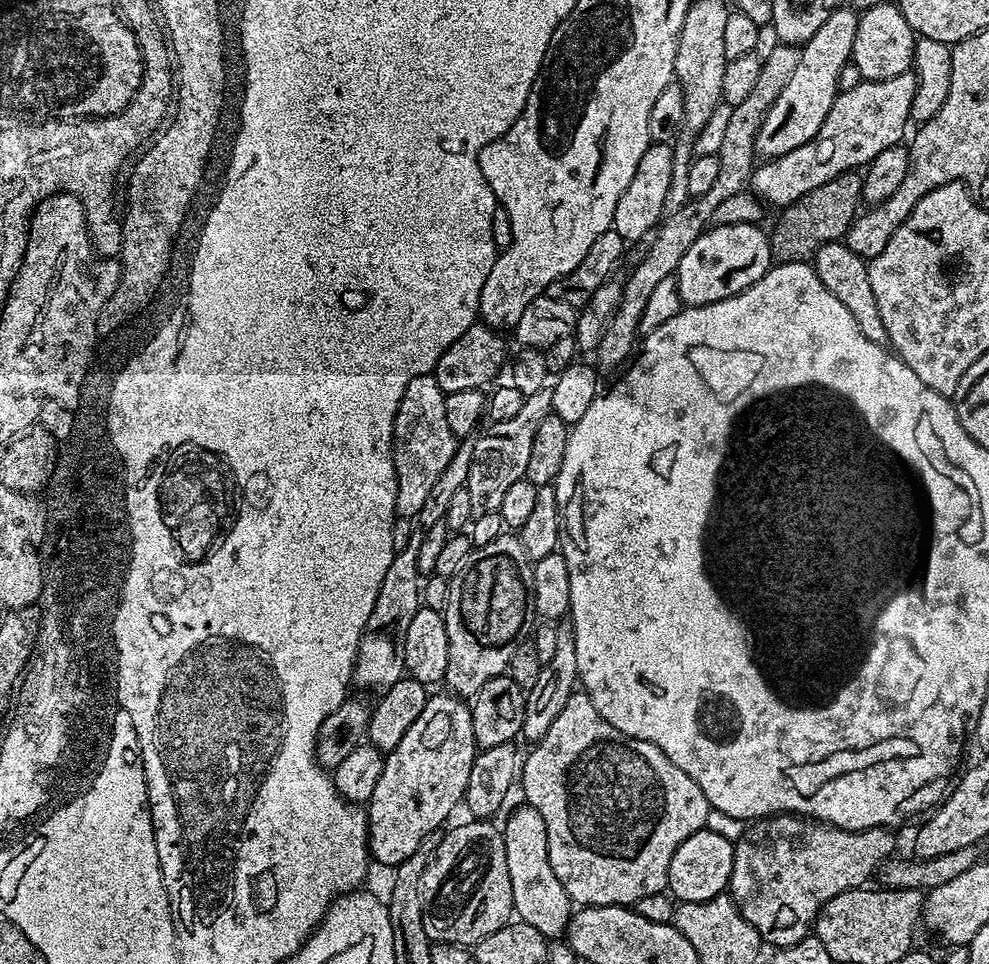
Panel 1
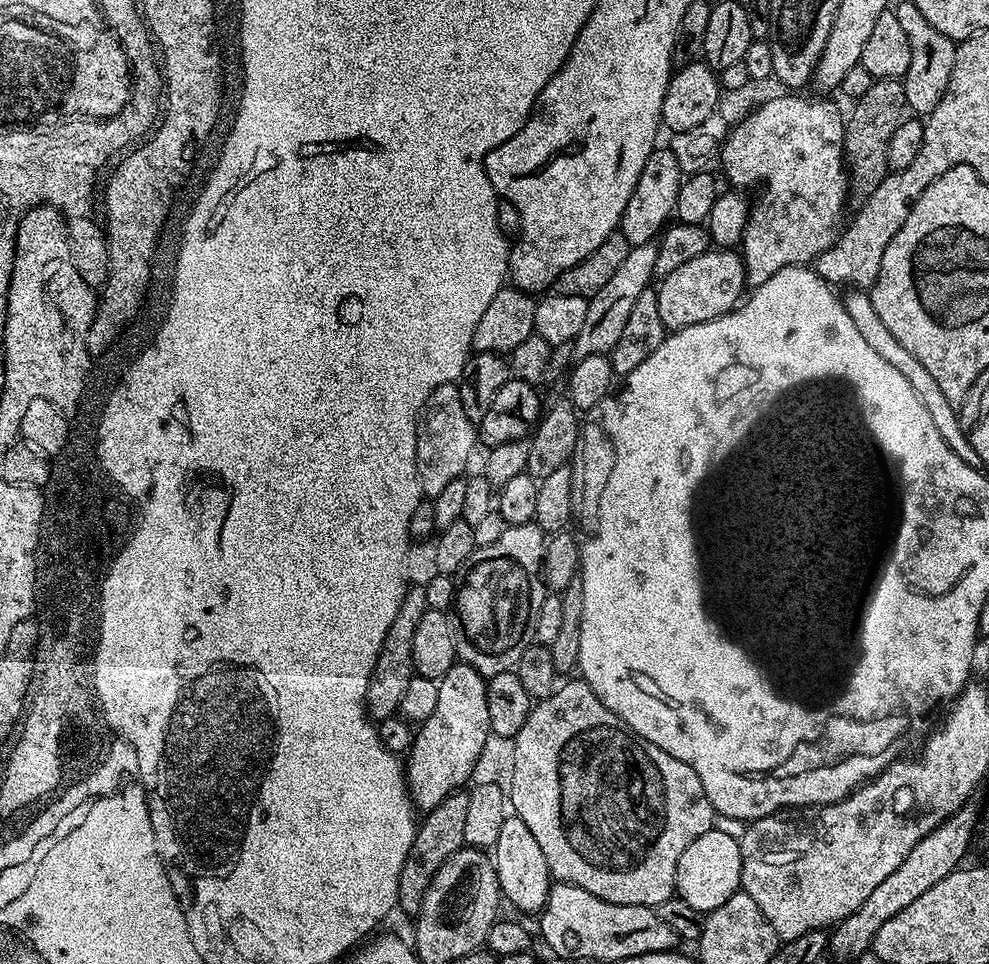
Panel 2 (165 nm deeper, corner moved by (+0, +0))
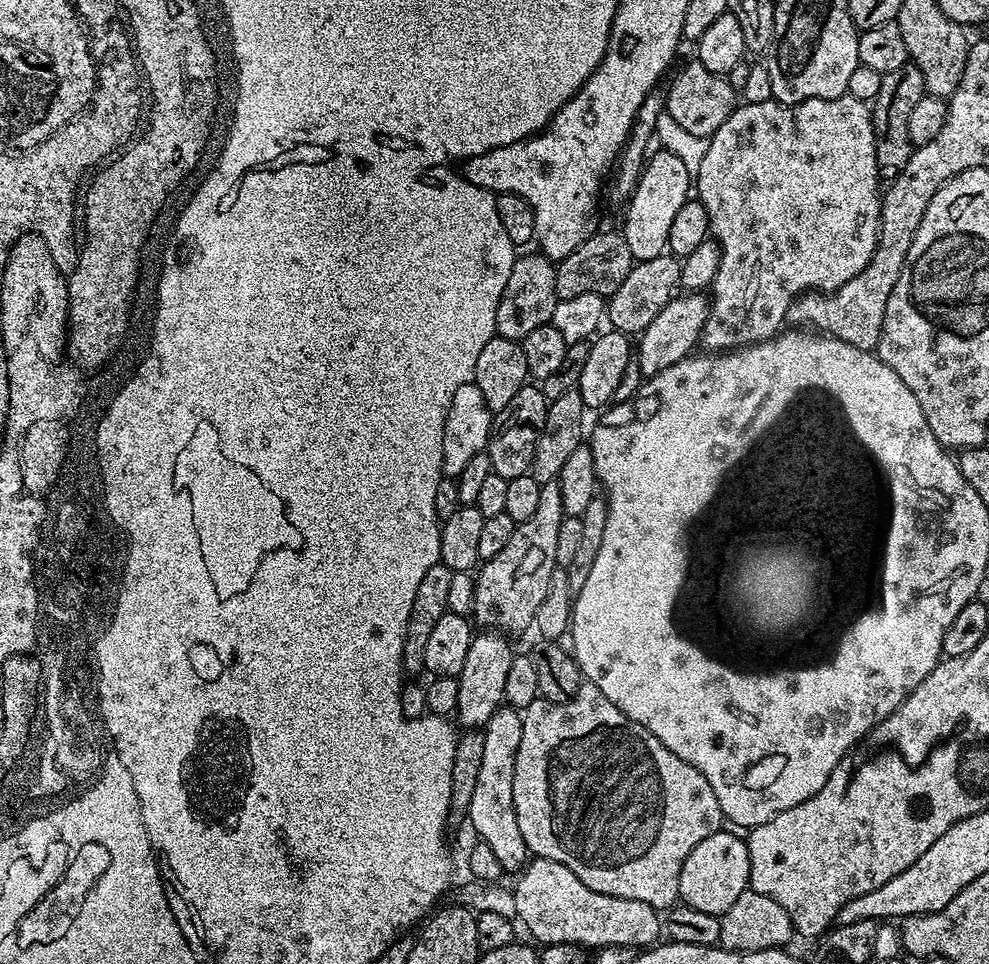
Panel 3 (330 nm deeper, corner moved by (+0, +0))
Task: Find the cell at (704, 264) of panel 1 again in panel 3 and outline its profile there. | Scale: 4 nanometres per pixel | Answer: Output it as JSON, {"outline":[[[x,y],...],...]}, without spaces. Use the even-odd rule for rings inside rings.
{"outline":[[[684,292],[673,295],[672,300],[662,306],[660,313],[654,317],[654,322],[650,322],[650,326],[639,333],[634,348],[634,360],[640,367],[641,377],[658,378],[663,372],[668,372],[674,362],[682,362],[693,355],[695,348],[692,347],[700,344],[700,335],[706,326],[709,305],[709,297],[704,292]]]}

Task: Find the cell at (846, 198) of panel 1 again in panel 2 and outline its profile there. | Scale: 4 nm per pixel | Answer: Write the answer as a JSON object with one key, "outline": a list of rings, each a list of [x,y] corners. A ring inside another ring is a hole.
{"outline":[[[873,80],[870,90],[854,101],[851,108],[852,113],[846,116],[844,125],[844,163],[851,195],[863,202],[882,186],[889,174],[890,137],[906,112],[904,85],[900,80]]]}

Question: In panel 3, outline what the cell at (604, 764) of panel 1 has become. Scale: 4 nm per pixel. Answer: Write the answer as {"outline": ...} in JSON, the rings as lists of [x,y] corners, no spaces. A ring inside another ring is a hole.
{"outline":[[[581,683],[575,697],[564,704],[556,704],[543,698],[537,698],[522,712],[522,742],[518,746],[518,758],[512,767],[514,770],[514,814],[518,814],[518,826],[522,830],[522,838],[526,838],[526,846],[533,857],[550,858],[554,862],[562,862],[566,870],[574,870],[590,890],[598,890],[598,894],[610,894],[614,898],[630,898],[634,902],[646,902],[646,906],[657,910],[668,910],[680,900],[678,878],[682,874],[682,862],[690,858],[690,850],[702,842],[702,838],[710,838],[710,834],[721,831],[725,823],[722,806],[718,806],[718,798],[714,790],[710,790],[710,782],[690,766],[690,762],[682,762],[678,754],[666,750],[650,730],[646,730],[636,720],[626,718],[598,686]]]}

